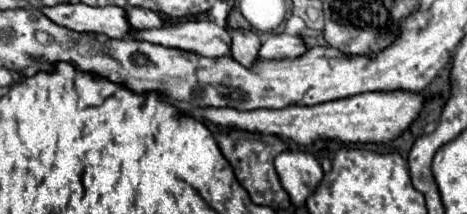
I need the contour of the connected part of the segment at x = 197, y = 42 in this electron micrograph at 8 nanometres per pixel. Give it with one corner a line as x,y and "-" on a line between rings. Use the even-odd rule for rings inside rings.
211,20
171,22
161,28
129,30
129,38
147,40
151,44
161,44
165,48
199,52
201,56
211,56
211,58
229,56
227,48
231,46
231,36
227,28
221,28

